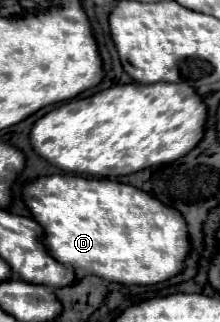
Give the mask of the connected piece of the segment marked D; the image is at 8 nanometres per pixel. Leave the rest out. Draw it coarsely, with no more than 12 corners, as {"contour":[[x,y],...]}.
{"contour":[[27,183],[47,251],[81,275],[179,275],[183,215],[133,185]]}

